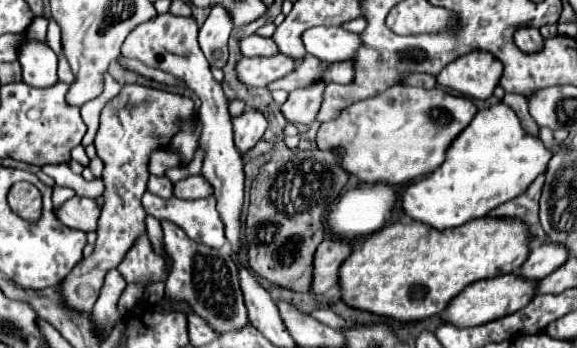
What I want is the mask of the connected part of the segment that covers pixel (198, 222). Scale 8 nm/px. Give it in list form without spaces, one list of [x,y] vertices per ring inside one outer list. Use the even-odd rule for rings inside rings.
[[[146,191],[142,205],[147,214],[159,221],[176,223],[186,235],[196,243],[220,249],[226,243],[222,219],[216,211],[216,199],[206,197],[198,201],[180,201],[180,199],[162,199]]]

